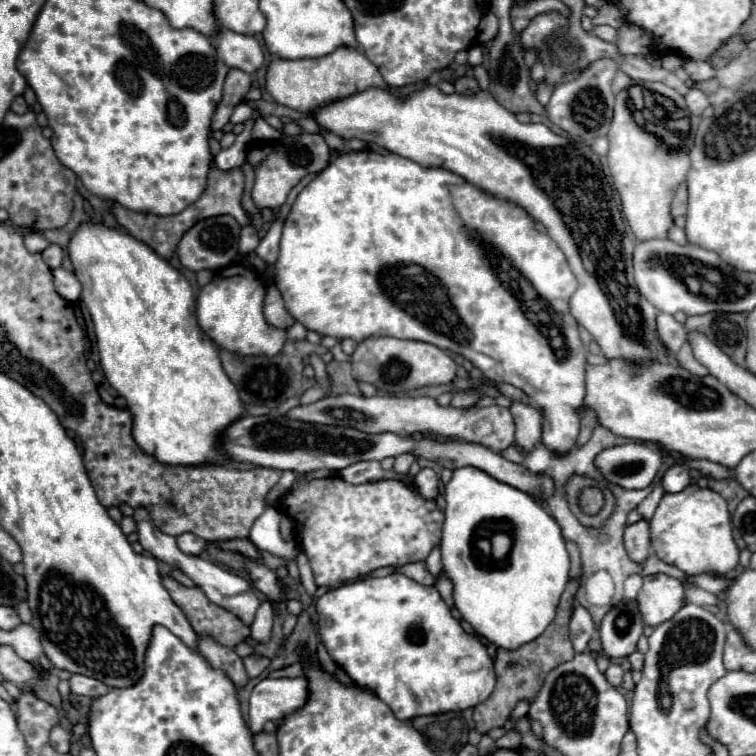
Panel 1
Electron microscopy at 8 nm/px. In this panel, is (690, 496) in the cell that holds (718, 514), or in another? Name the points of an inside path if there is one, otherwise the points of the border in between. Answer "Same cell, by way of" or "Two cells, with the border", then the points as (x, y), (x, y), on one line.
Same cell, by way of (703, 509)

